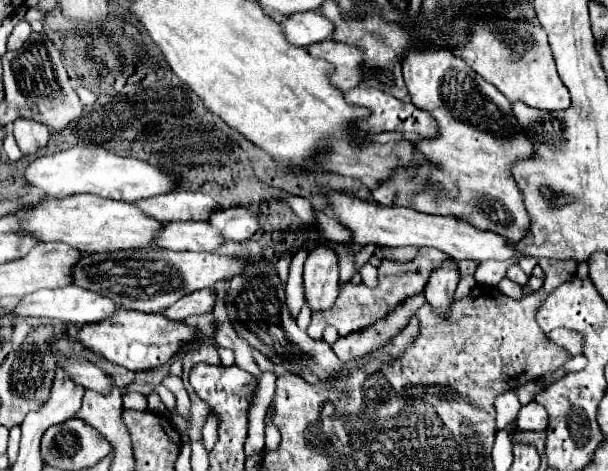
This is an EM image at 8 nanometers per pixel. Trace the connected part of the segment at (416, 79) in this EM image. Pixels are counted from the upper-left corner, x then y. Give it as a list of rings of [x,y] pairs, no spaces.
[[[427,44],[415,46],[401,58],[401,64],[411,102],[437,120],[439,132],[433,138],[421,138],[415,142],[415,150],[423,154],[423,160],[415,168],[417,174],[411,176],[407,174],[407,168],[397,168],[389,180],[379,182],[377,188],[371,190],[373,200],[387,206],[397,204],[415,208],[417,212],[425,214],[455,216],[467,220],[479,230],[495,232],[507,238],[509,242],[517,242],[519,238],[523,238],[529,230],[529,216],[525,212],[523,196],[509,168],[517,158],[531,156],[533,150],[529,140],[521,134],[519,126],[515,124],[515,118],[511,116],[511,102],[495,86],[491,86],[475,70],[471,70],[465,60],[447,52],[447,48],[437,48],[433,44],[429,44],[429,48]]]

